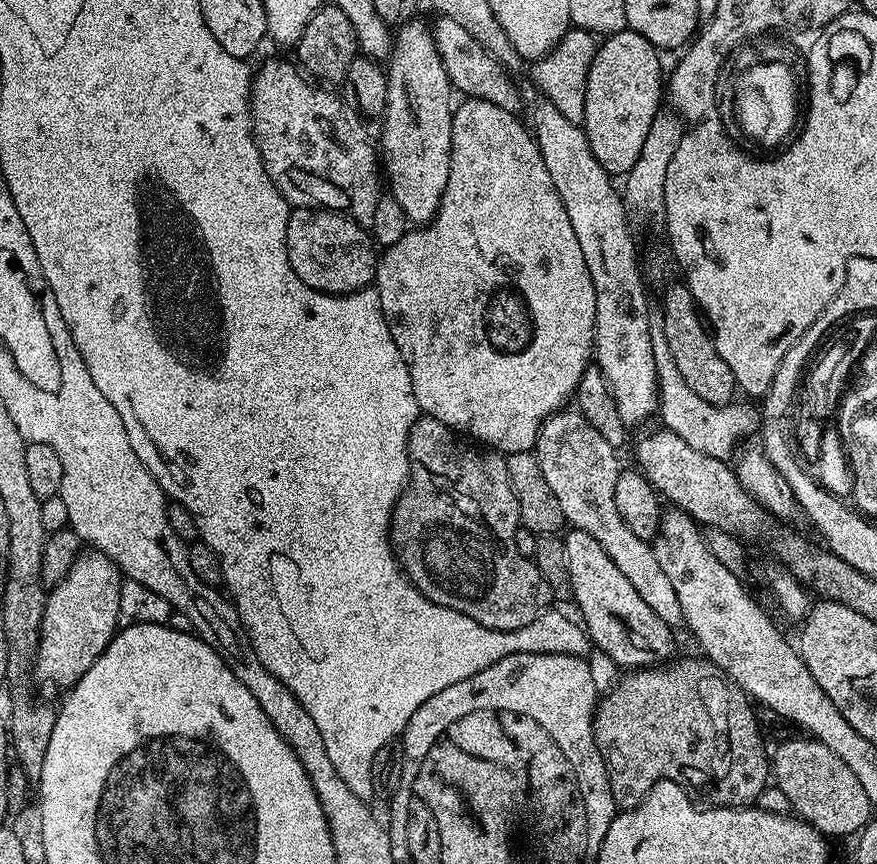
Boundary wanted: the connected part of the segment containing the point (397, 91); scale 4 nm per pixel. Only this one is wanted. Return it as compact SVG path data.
M410 20L399 27L386 68L387 106L384 108L381 121L382 140L380 144L378 142L378 146L384 174L387 183L388 180L390 182L389 191L396 200L436 200L441 198L441 194L445 192L446 182L449 181L454 90L445 67L442 66L431 27L420 20Z

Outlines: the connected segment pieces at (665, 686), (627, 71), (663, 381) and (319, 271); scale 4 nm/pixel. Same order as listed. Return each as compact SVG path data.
M707 658L699 659L700 660L673 659L671 662L661 663L659 666L642 667L629 671L627 674L624 674L626 676L621 678L620 685L618 685L609 696L601 695L599 697L592 722L592 740L598 746L598 750L604 759L604 765L608 771L610 790L612 791L612 797L614 798L617 809L627 810L636 808L643 802L644 796L649 790L660 780L672 780L676 784L683 784L691 789L697 797L700 795L701 798L704 799L701 801L718 808L743 808L745 806L755 805L765 788L769 787L769 753L767 751L765 753L743 752L743 750L736 745L749 744L750 747L756 748L760 744L760 728L756 725L755 714L752 713L752 708L754 709L753 701L750 699L747 692L742 691L730 677L725 676L724 673L721 672L717 664L712 663L712 661Z
M631 30L609 35L597 47L586 78L586 110L582 129L594 158L609 174L627 174L631 170L642 153L655 116L662 110L660 56L651 42Z
M653 319L651 330L654 366L656 367L656 377L660 383L658 416L659 419L664 419L663 427L682 438L687 445L696 450L716 459L731 461L737 451L736 443L746 439L755 428L757 431L761 427L761 413L758 414L750 405L739 404L739 402L723 404L722 406L702 402L702 398L698 398L698 394L694 394L694 390L690 390L690 386L686 386L682 374L678 374L678 366L674 366L674 358L670 358L670 346L666 346L666 338L664 337L663 319Z
M297 207L297 214L287 222L287 252L292 268L305 285L329 294L345 295L369 287L376 277L378 250L371 233L353 218L342 217L337 211L321 208Z

